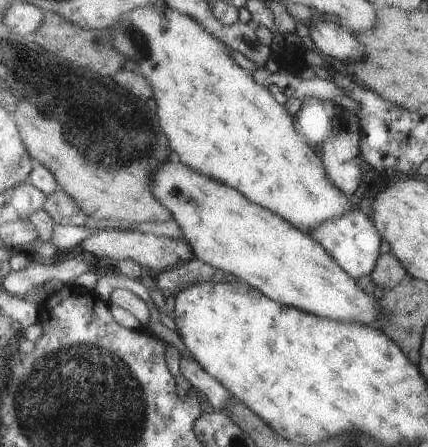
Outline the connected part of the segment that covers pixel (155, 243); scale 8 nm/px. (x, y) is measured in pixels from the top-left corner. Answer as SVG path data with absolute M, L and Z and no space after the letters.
M112 229L101 230L87 237L79 243L82 249L91 252L101 258L103 262L118 264L122 259L133 258L147 268L161 269L161 271L178 266L197 257L194 248L187 238L173 238L169 236L157 236L155 234L143 233L143 231L115 231Z

